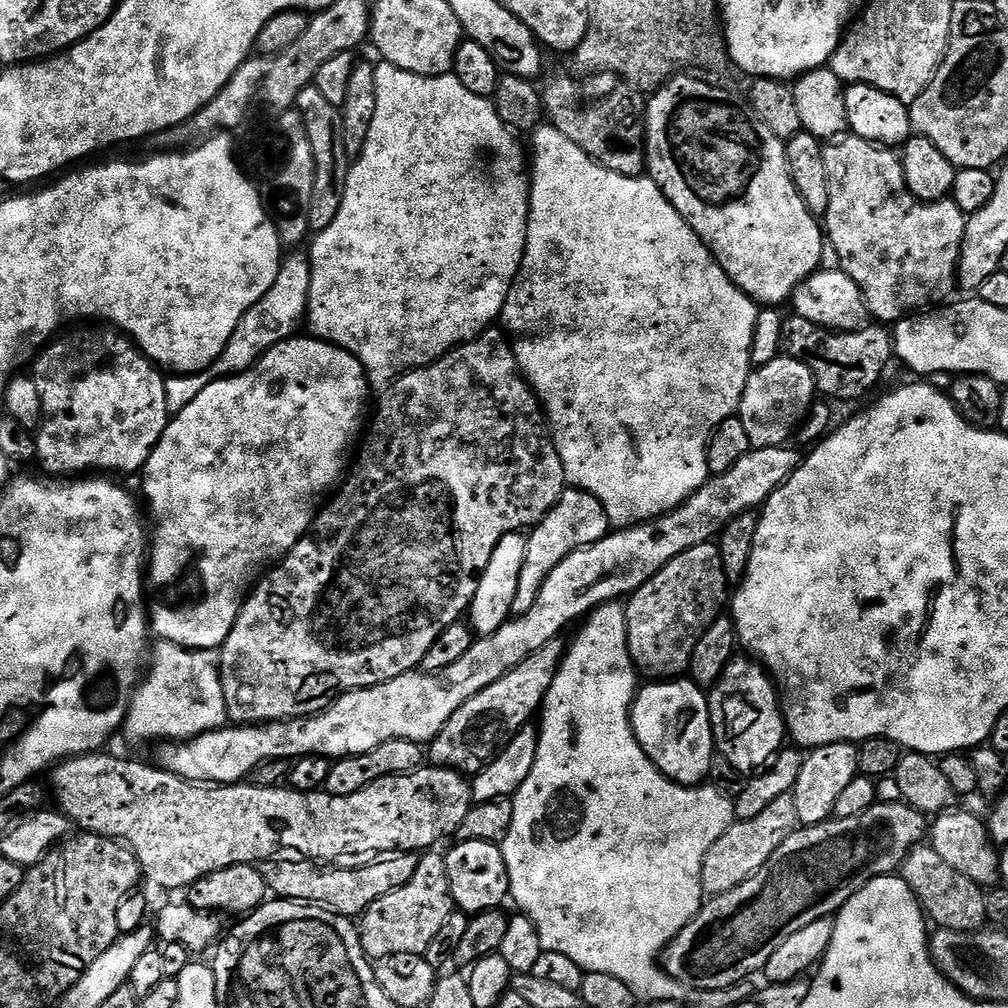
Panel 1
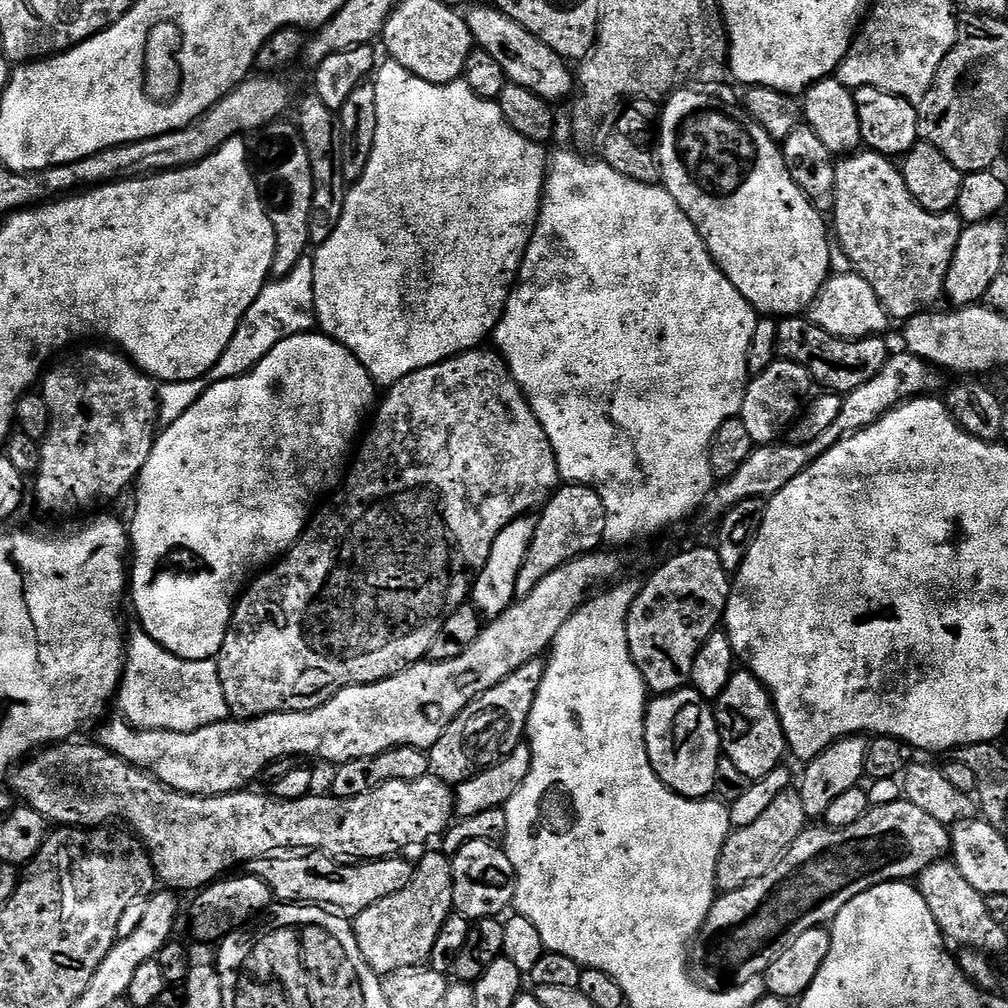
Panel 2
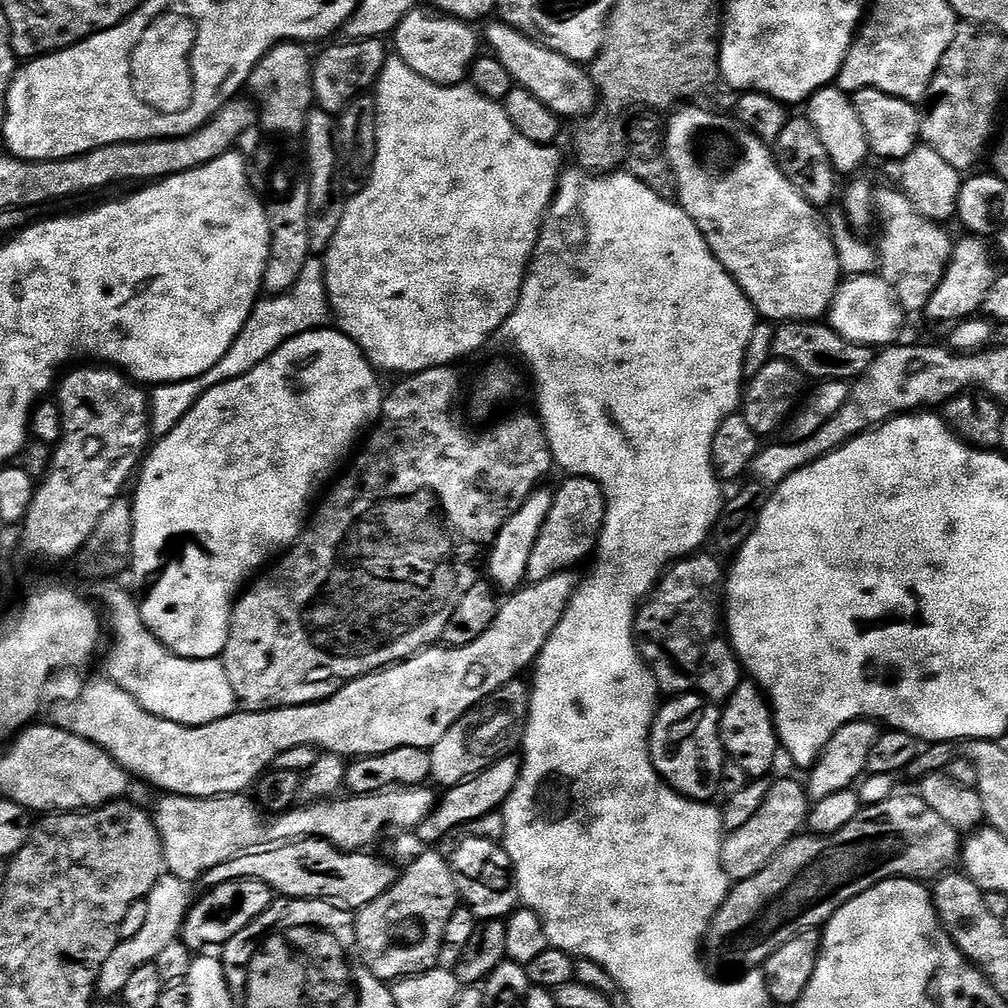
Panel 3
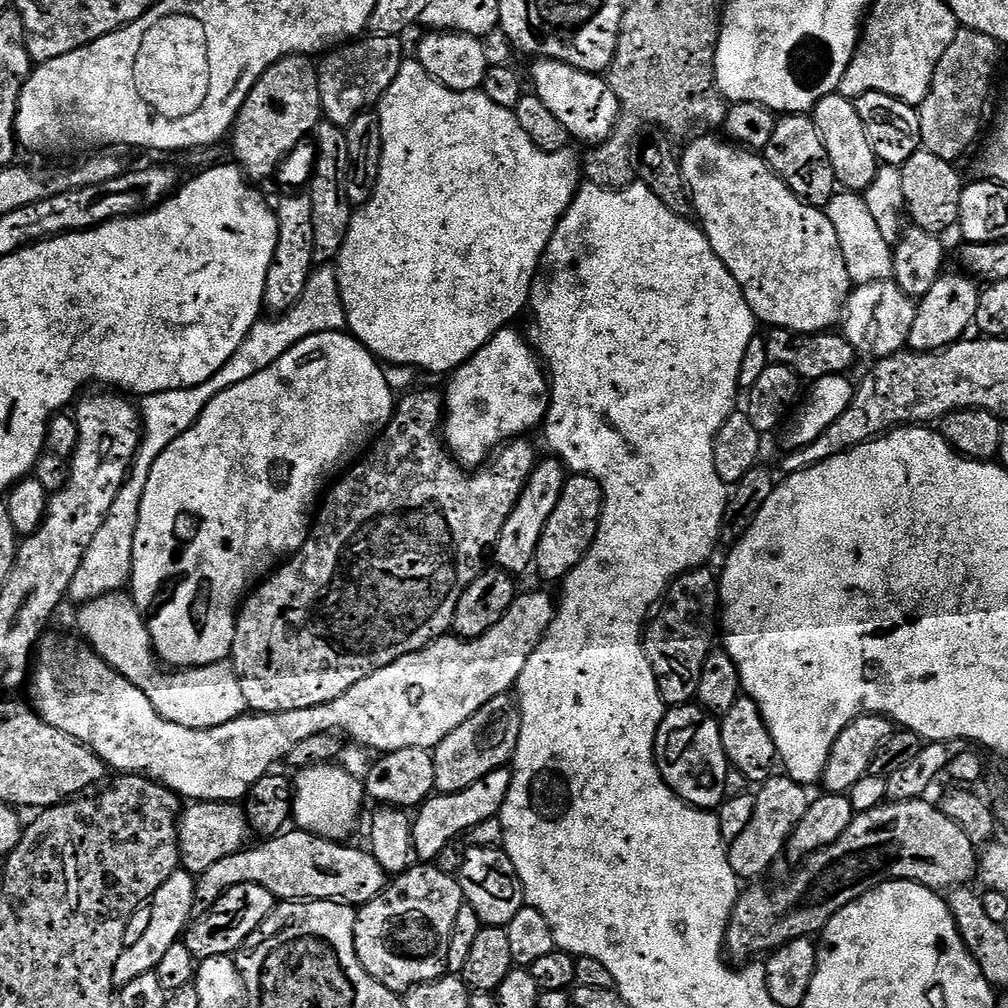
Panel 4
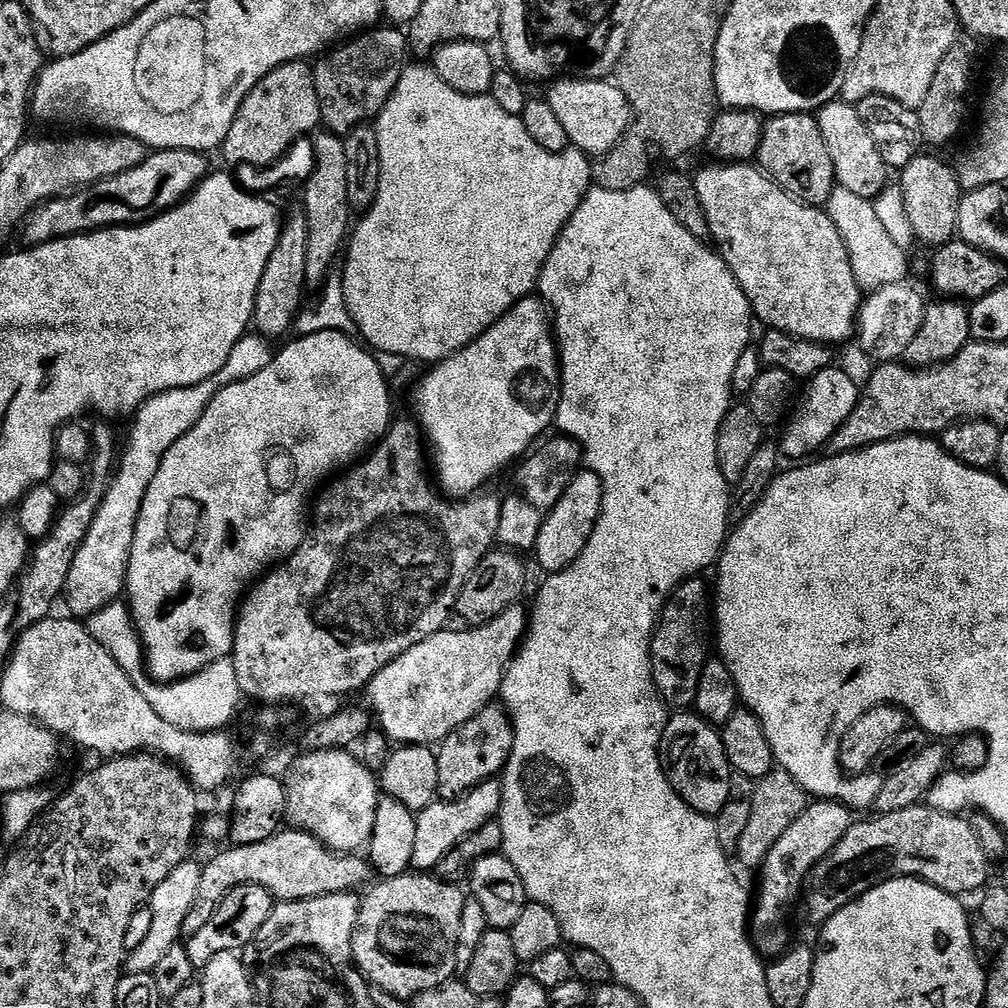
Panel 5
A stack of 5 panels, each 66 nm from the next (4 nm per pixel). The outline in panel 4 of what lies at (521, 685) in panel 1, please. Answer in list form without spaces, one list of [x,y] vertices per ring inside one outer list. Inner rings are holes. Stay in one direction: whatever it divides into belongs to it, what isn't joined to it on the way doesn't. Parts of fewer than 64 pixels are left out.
[[[508,694],[490,698],[482,710],[470,714],[458,730],[450,730],[450,734],[436,745],[432,752],[436,792],[466,790],[466,786],[474,786],[474,782],[486,778],[486,774],[505,767],[516,752],[519,733],[520,706],[515,699]]]

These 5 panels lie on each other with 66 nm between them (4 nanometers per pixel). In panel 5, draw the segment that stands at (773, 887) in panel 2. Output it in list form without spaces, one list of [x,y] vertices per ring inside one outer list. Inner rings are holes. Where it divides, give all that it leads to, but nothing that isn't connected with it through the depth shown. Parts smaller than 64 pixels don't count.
[[[917,806],[898,810],[894,814],[876,814],[873,817],[873,820],[864,820],[861,824],[860,821],[853,823],[848,833],[838,842],[838,846],[834,846],[834,850],[830,850],[830,854],[826,854],[826,858],[822,858],[822,862],[818,862],[818,866],[814,866],[814,870],[808,875],[802,904],[808,907],[808,916],[816,926],[823,925],[824,921],[846,907],[851,900],[858,899],[874,886],[887,880],[897,880],[900,876],[924,880],[957,898],[964,898],[967,892],[979,893],[989,883],[988,855],[982,850],[971,823],[963,815],[938,812],[931,806]]]

